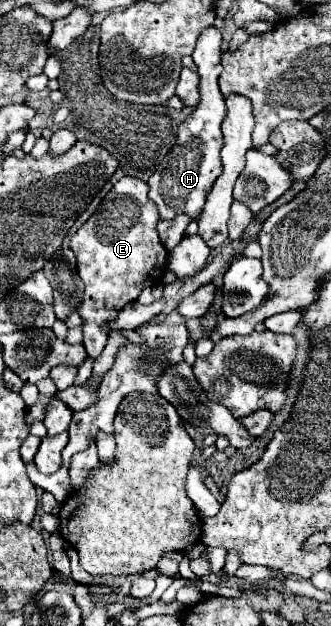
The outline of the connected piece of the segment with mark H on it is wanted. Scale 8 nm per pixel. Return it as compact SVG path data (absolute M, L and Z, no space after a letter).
M207 28L197 40L197 48L193 52L193 62L199 74L199 94L201 102L195 112L179 126L177 146L165 156L159 168L147 180L149 198L159 208L161 218L175 218L177 214L187 214L191 220L199 220L203 212L203 202L211 192L213 182L221 174L221 148L223 134L221 124L225 118L225 98L217 86L217 78L223 70L221 66L221 32L217 28Z

